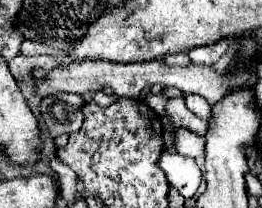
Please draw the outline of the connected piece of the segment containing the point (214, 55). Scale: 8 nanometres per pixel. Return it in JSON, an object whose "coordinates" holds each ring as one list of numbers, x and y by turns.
{"coordinates":[[228,39,220,41,220,43,214,43,214,45,206,45,206,47,196,47,196,49,190,49,188,55,190,55,190,61,192,63,204,63,204,65,214,65,228,49]]}

